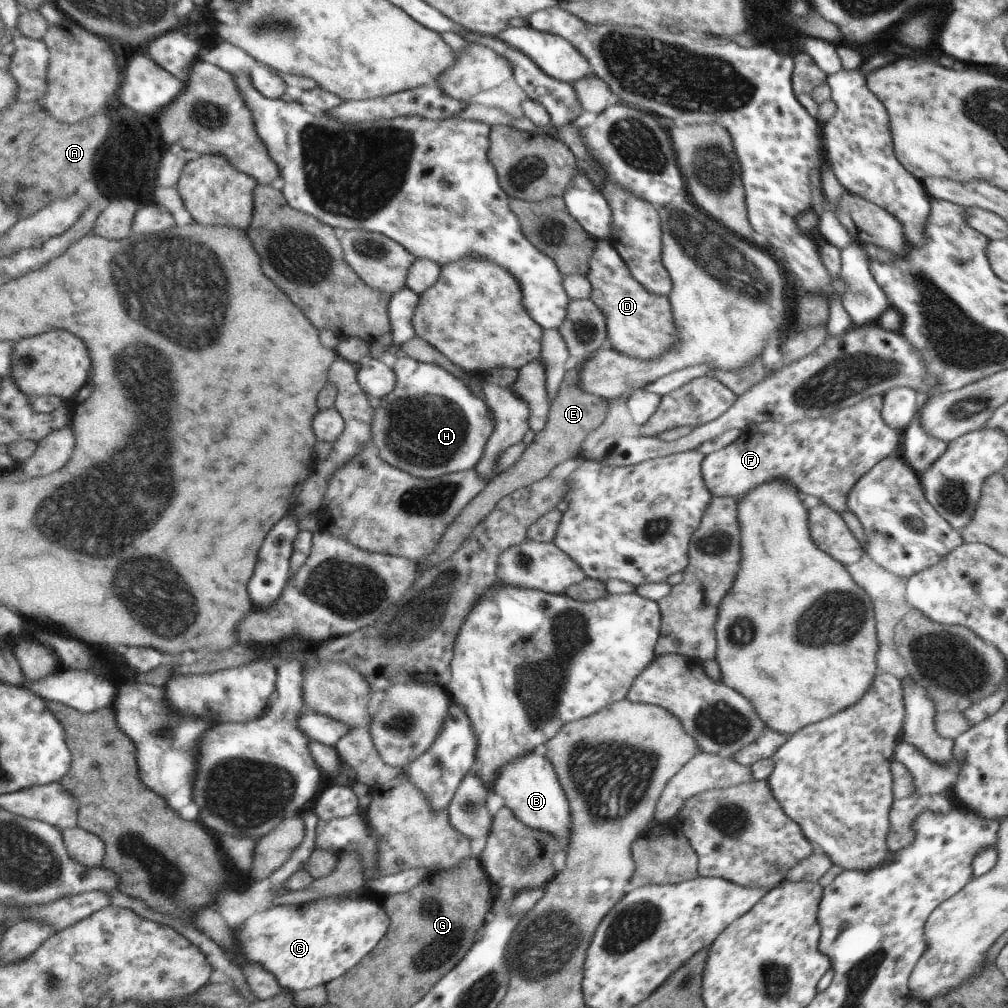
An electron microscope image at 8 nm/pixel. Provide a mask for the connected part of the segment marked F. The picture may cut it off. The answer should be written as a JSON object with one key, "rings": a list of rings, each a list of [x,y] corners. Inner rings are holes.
{"rings":[[[872,395],[852,406],[832,410],[815,419],[804,419],[787,426],[768,421],[746,428],[734,442],[705,456],[701,466],[704,469],[706,486],[712,496],[732,497],[738,502],[738,499],[752,493],[760,485],[785,479],[786,483],[792,483],[802,494],[818,498],[822,505],[829,506],[844,516],[849,510],[848,493],[857,480],[883,458],[894,454],[900,444],[900,435],[903,432],[886,424],[885,419],[882,418],[883,410],[884,398],[880,395]]]}

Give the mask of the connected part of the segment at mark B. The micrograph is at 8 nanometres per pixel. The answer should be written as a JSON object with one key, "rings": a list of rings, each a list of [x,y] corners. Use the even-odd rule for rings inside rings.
{"rings":[[[536,750],[513,764],[506,765],[501,770],[501,776],[493,782],[493,792],[502,796],[504,804],[513,810],[517,817],[531,829],[538,829],[547,836],[554,836],[555,840],[567,844],[573,837],[574,818],[570,810],[570,802],[564,788],[553,769],[553,763],[544,755],[543,751]]]}

